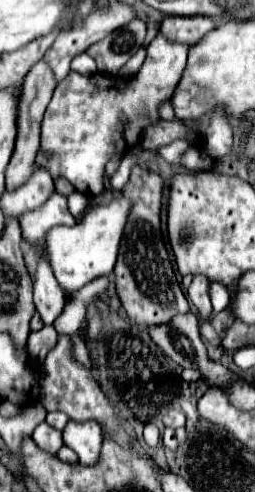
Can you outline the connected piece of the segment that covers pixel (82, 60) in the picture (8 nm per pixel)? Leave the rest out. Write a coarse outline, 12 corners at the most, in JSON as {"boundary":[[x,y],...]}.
{"boundary":[[84,52],[72,60],[72,70],[92,76],[96,62]]}

